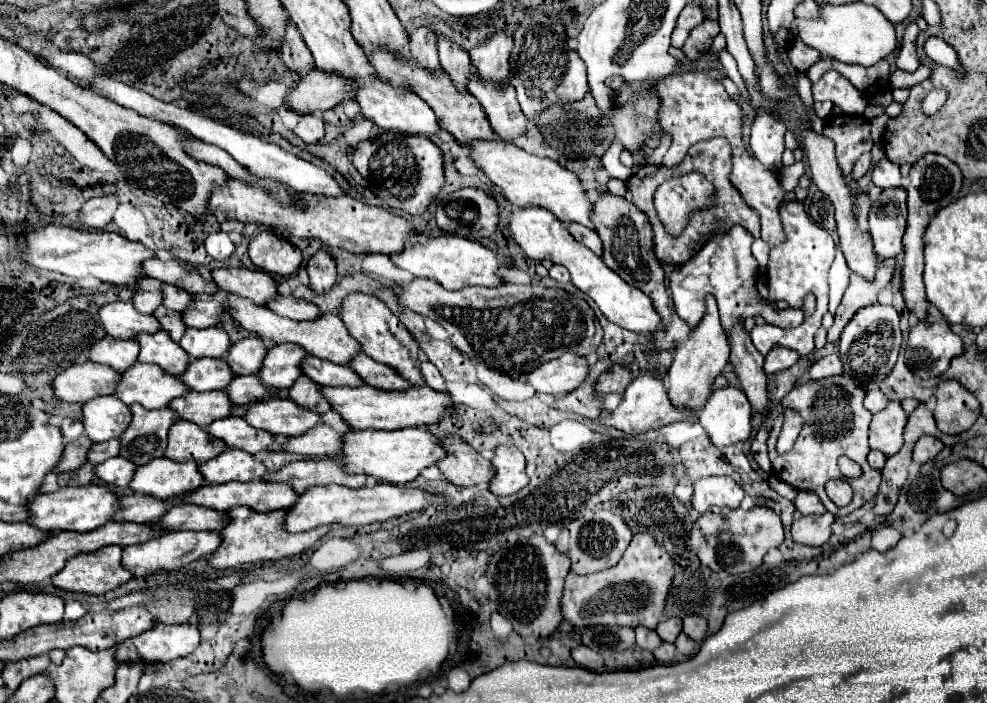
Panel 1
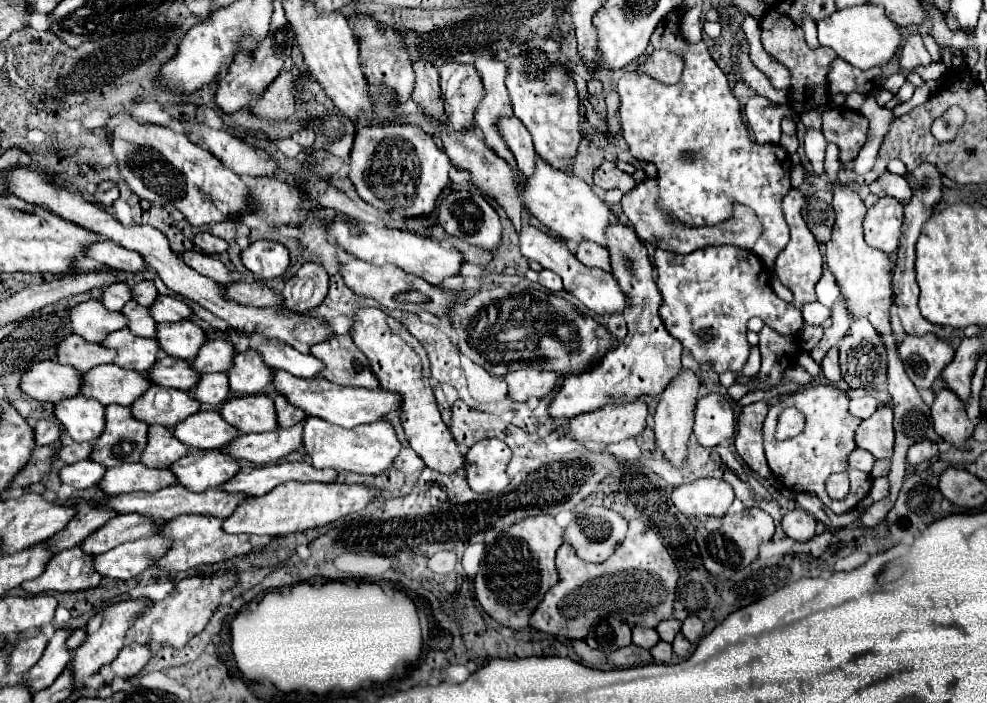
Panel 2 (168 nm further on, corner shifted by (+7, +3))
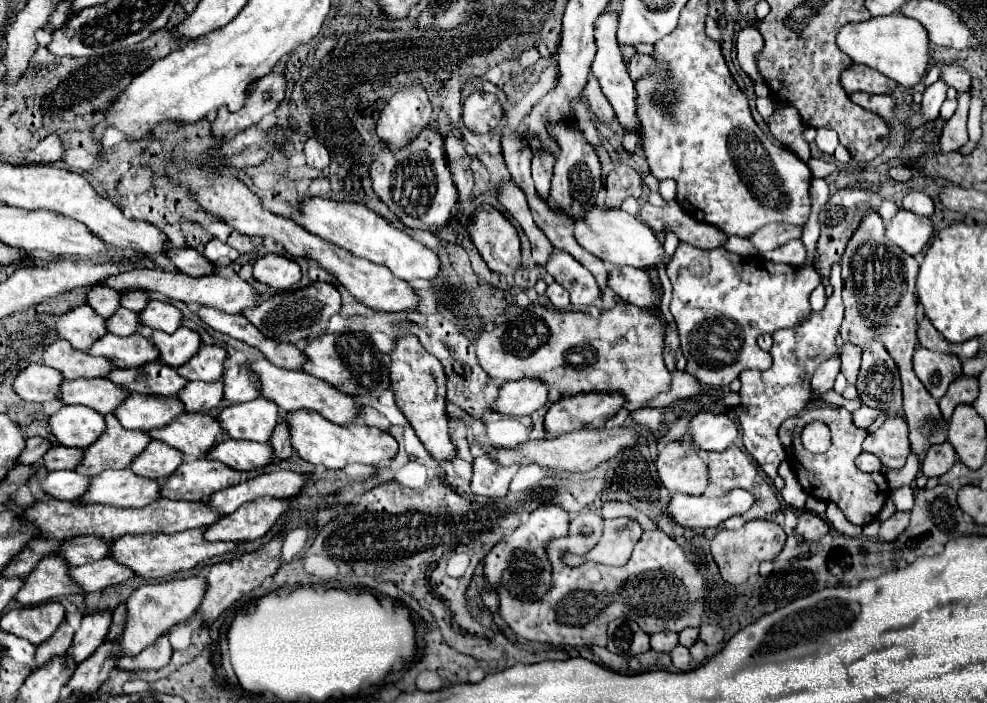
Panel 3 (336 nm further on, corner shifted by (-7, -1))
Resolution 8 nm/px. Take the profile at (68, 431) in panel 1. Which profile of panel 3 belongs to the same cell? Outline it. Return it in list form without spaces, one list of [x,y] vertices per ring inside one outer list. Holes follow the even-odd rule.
[[[27,438],[25,440],[25,448],[19,454],[19,464],[35,464],[37,460],[43,458],[43,452],[47,452],[47,448],[51,448],[51,444],[43,438]]]

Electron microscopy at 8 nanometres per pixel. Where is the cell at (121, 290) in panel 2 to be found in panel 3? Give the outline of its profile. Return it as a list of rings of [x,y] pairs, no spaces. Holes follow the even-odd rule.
[[[91,286],[89,292],[85,294],[85,302],[103,318],[111,316],[111,312],[119,308],[119,298],[121,292],[107,286]]]

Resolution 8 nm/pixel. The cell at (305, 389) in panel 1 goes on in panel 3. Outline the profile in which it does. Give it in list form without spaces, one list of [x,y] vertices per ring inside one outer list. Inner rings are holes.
[[[277,424],[271,438],[269,438],[269,446],[273,448],[273,462],[281,462],[287,460],[293,454],[293,448],[287,440],[287,426],[285,424]]]

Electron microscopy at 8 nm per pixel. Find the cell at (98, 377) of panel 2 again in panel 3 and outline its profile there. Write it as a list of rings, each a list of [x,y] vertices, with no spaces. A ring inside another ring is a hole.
[[[105,378],[63,380],[59,386],[59,400],[63,404],[89,406],[103,416],[109,414],[111,408],[115,408],[115,404],[119,404],[119,400],[123,400],[127,394],[129,392],[125,388],[117,388]]]

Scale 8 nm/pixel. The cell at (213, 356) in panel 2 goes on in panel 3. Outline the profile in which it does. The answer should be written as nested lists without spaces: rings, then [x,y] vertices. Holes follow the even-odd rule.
[[[201,346],[197,354],[177,368],[177,374],[185,380],[201,380],[201,382],[217,382],[223,376],[225,350],[219,346]]]

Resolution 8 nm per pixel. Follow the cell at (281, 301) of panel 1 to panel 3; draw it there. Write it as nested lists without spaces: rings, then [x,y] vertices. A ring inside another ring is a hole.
[[[215,266],[215,272],[209,276],[199,276],[199,278],[191,278],[191,276],[183,276],[181,272],[165,272],[159,268],[139,268],[139,270],[131,270],[125,272],[123,276],[115,276],[115,280],[111,280],[109,284],[115,290],[147,290],[147,292],[161,292],[173,300],[181,300],[187,304],[207,304],[213,308],[223,308],[223,312],[231,312],[231,314],[239,314],[243,308],[255,306],[259,302],[257,294],[253,292],[253,288],[239,278],[239,274],[231,268],[231,266]]]

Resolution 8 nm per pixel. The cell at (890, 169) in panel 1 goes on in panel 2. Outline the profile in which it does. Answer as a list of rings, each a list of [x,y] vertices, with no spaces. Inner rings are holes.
[[[889,170],[885,174],[881,174],[875,182],[871,182],[869,190],[877,196],[893,196],[899,202],[909,200],[909,196],[911,196],[911,188],[909,188],[907,180],[899,174],[891,174]]]

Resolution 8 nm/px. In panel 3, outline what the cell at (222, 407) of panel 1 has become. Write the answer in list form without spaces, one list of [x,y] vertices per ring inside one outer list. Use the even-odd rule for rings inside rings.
[[[127,396],[117,408],[115,416],[127,430],[151,430],[169,424],[175,416],[179,416],[183,404],[179,404],[177,396]]]

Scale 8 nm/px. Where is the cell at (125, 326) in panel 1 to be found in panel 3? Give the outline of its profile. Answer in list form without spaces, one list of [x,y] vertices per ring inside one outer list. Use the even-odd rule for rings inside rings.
[[[81,304],[57,318],[57,334],[75,350],[85,352],[91,346],[91,340],[97,340],[107,332],[103,332],[103,318],[95,316],[87,304]]]

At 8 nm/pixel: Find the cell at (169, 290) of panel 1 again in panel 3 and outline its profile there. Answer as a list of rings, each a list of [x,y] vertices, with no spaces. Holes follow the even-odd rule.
[[[127,290],[127,292],[121,292],[121,300],[119,304],[127,310],[133,310],[133,312],[139,312],[139,308],[143,304],[149,302],[149,294],[143,292],[143,290]]]

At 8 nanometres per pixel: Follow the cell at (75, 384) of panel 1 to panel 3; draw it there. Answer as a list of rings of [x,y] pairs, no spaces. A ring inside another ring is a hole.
[[[29,364],[13,380],[13,392],[25,402],[47,402],[55,398],[55,388],[59,388],[61,382],[63,376],[59,376],[59,372],[43,364]]]

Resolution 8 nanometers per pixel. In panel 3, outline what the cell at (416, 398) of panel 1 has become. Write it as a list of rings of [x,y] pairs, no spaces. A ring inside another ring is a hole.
[[[253,360],[247,362],[247,370],[253,372],[259,380],[259,392],[263,398],[275,402],[281,410],[289,412],[295,408],[309,408],[319,412],[323,418],[335,422],[335,424],[351,424],[359,416],[359,404],[355,402],[353,396],[345,396],[337,388],[329,386],[327,382],[321,382],[315,376],[309,376],[301,370],[287,370],[271,364],[269,360]]]

